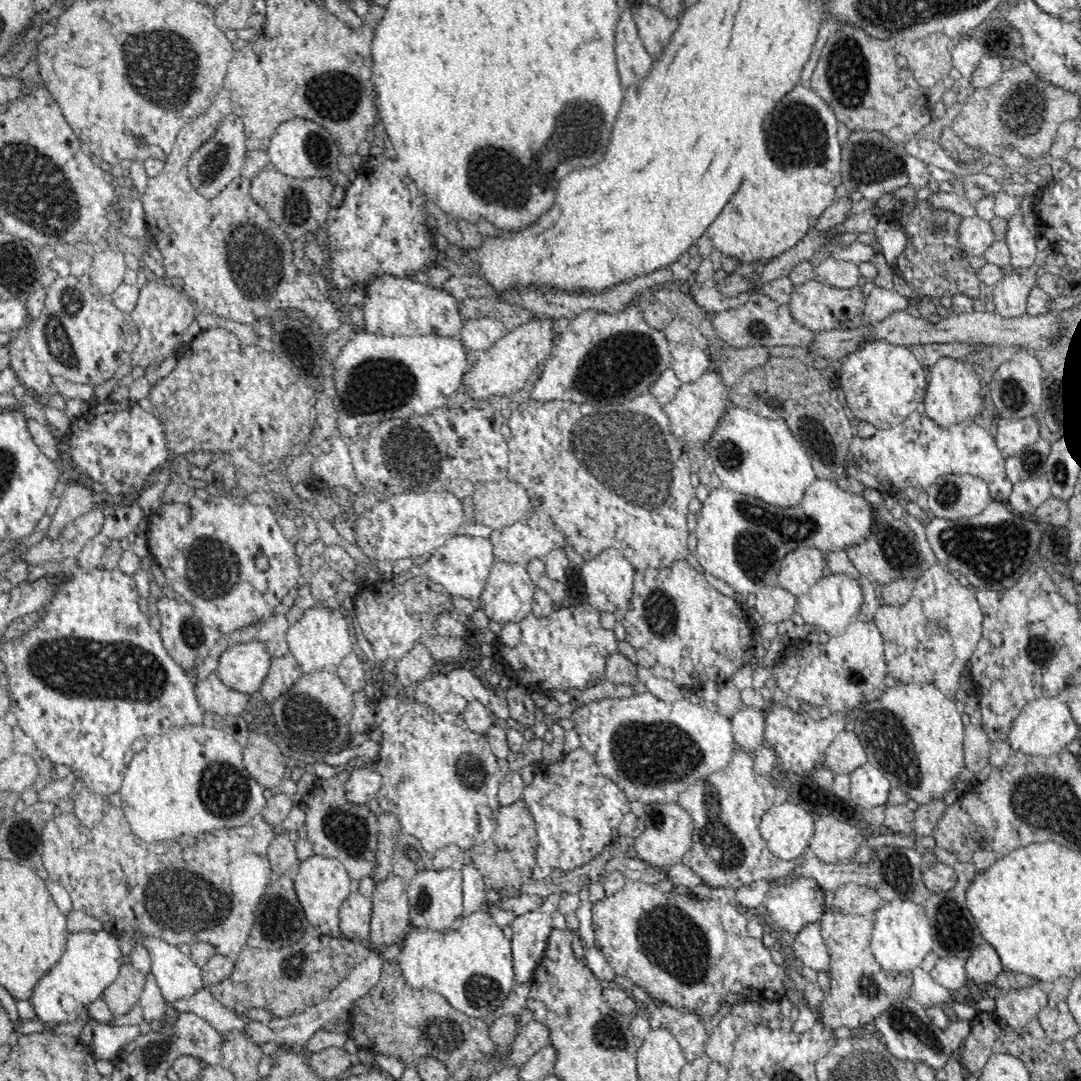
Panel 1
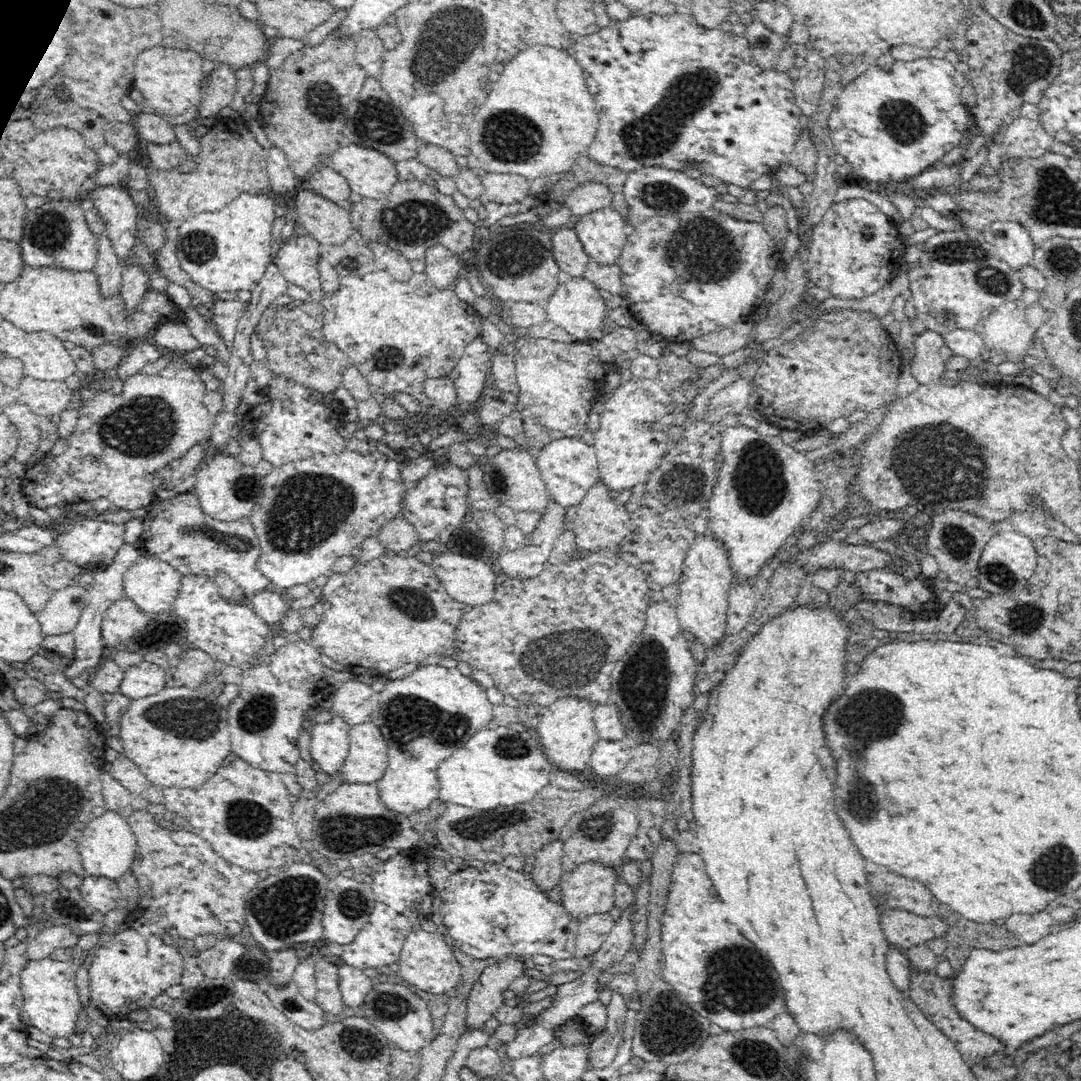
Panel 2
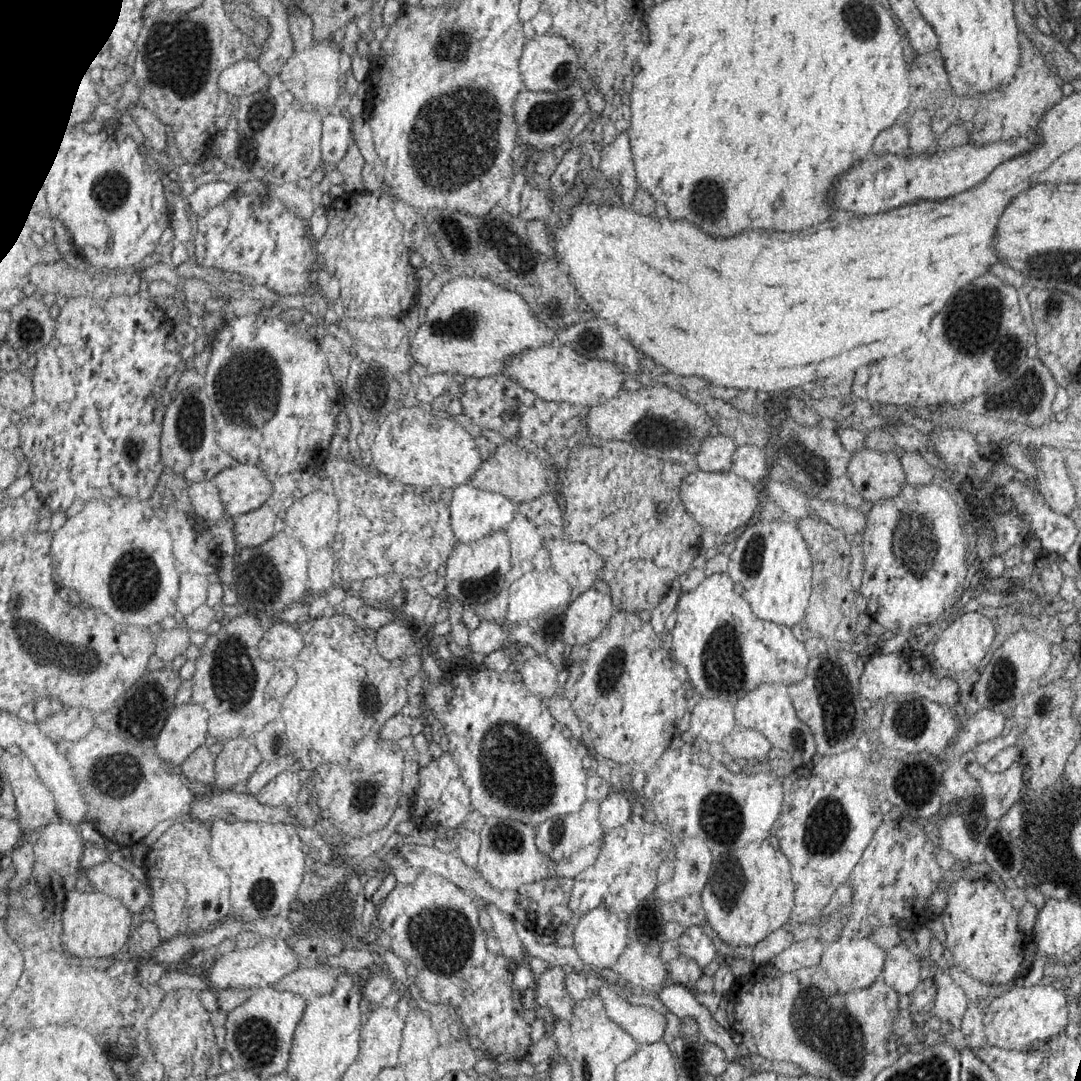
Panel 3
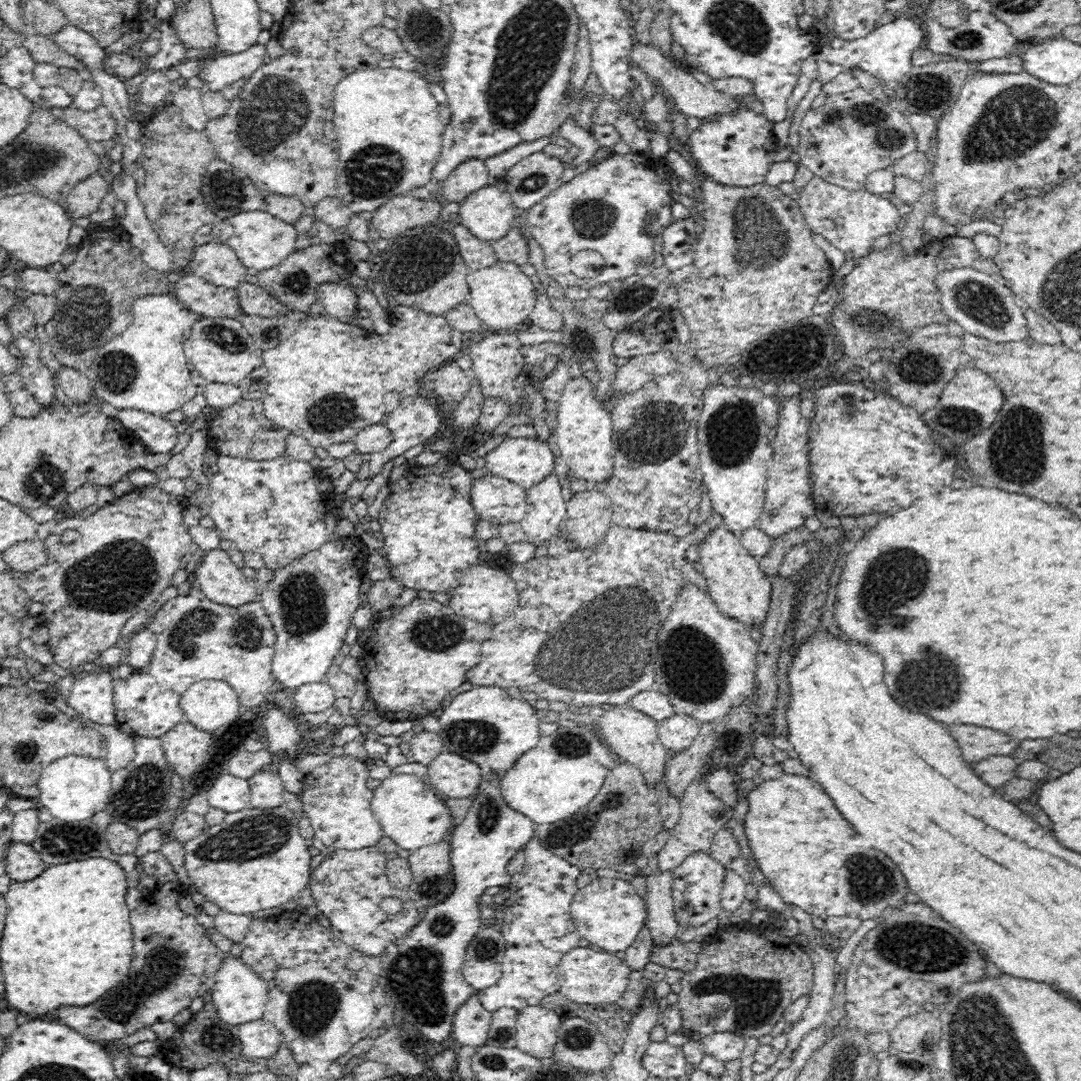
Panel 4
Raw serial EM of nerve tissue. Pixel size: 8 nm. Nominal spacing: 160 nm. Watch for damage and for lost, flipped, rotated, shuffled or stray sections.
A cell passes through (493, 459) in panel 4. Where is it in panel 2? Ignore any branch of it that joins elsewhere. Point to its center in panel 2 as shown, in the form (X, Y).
(569, 466)

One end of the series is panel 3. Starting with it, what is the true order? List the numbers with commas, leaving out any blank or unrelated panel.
3, 2, 1, 4

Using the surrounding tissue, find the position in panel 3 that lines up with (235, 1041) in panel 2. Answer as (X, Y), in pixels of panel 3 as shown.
(1050, 830)

